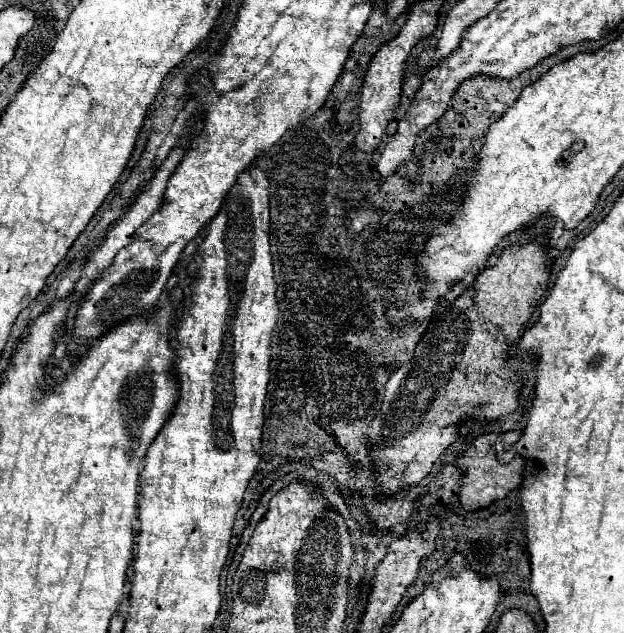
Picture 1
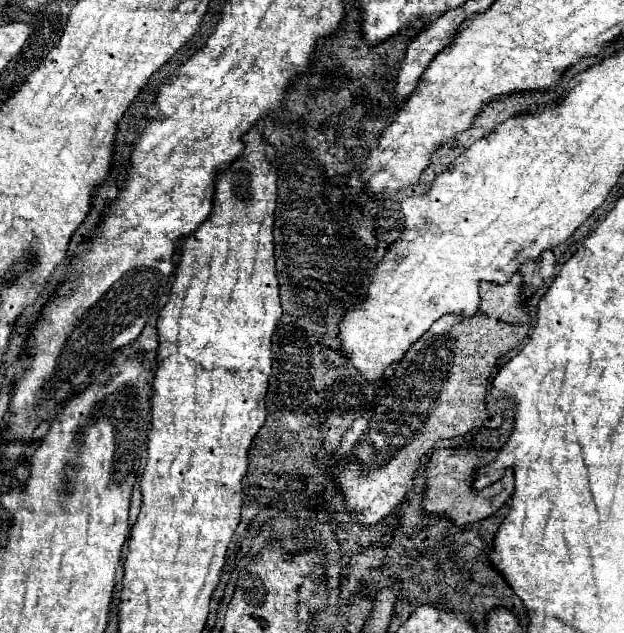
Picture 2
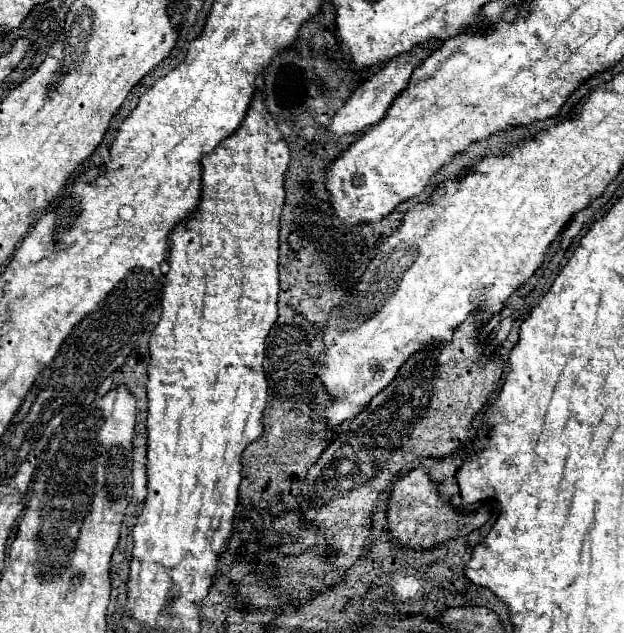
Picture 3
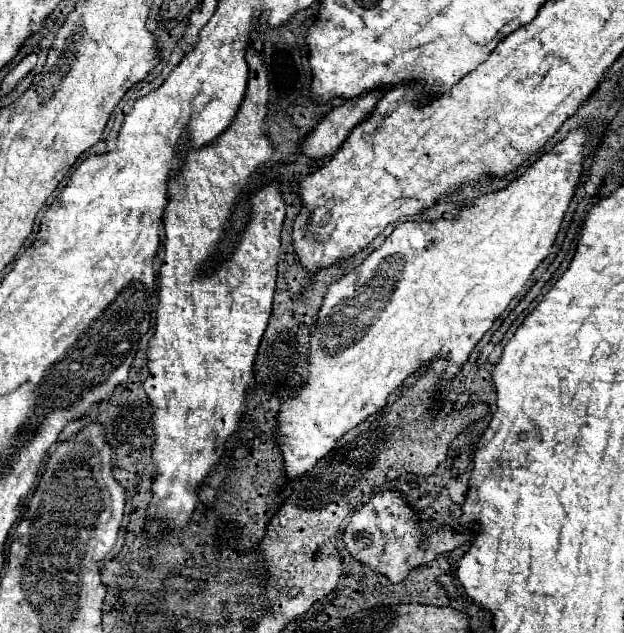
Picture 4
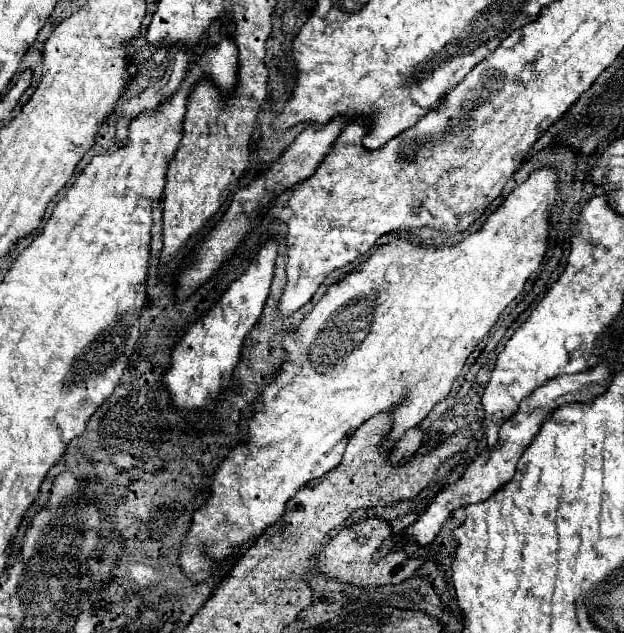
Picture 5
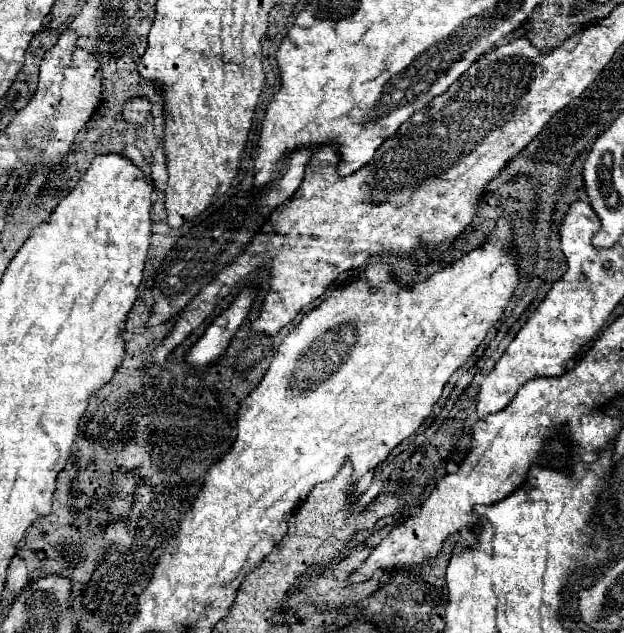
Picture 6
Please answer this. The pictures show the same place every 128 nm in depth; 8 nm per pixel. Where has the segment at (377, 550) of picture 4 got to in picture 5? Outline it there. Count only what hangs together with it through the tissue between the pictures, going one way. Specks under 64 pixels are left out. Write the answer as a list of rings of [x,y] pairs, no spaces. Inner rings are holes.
[[[370,516],[364,520],[356,520],[354,524],[342,528],[320,552],[318,556],[318,568],[322,572],[328,572],[334,578],[340,578],[344,582],[356,584],[356,586],[384,586],[384,584],[400,584],[402,580],[410,578],[418,566],[422,566],[428,556],[418,556],[418,558],[410,558],[404,552],[404,544],[396,544],[396,548],[392,548],[384,558],[374,560],[374,554],[382,548],[384,540],[394,538],[396,532],[392,528],[390,522],[386,522],[384,518],[378,516]]]

